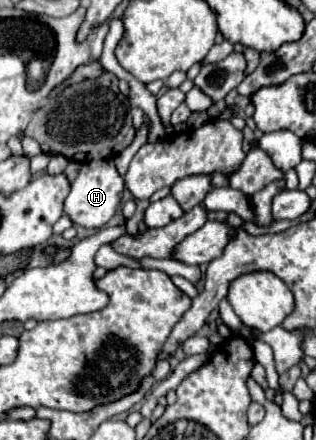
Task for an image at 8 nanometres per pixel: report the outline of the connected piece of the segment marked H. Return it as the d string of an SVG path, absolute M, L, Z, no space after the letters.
M113 160L87 162L81 166L75 182L71 184L71 192L65 198L65 214L71 218L73 224L85 228L101 228L113 218L117 206L121 204L123 188L125 188L123 178L117 174Z

